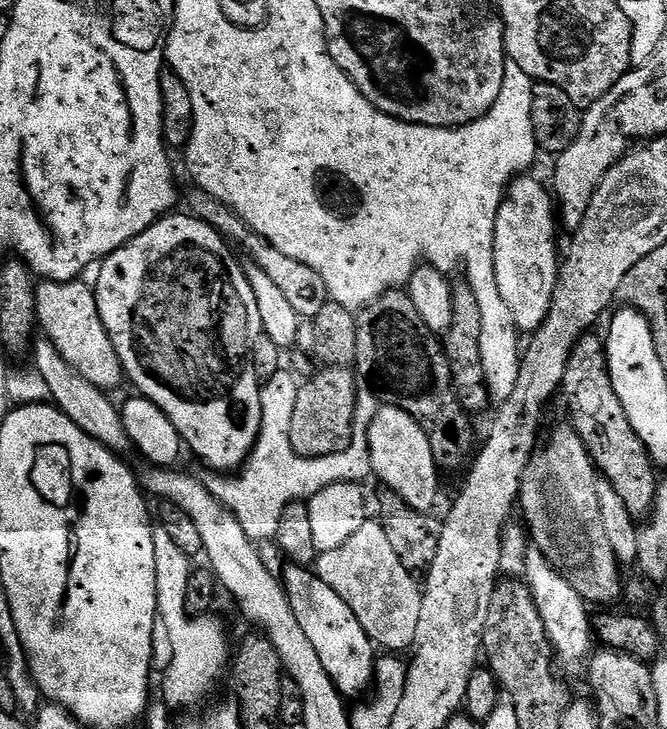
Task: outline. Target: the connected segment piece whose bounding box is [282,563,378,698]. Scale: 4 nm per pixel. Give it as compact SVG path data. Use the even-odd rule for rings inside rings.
M289 563L288 569L282 572L284 592L290 602L290 610L294 610L294 618L298 618L298 626L310 638L314 650L318 650L318 658L322 658L322 666L326 666L326 674L336 684L341 695L351 698L360 693L367 685L373 683L376 670L377 649L372 640L362 630L362 622L354 618L354 610L322 582L311 567Z

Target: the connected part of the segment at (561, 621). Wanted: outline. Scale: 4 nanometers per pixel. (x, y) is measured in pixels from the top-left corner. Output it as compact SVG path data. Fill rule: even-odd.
M539 550L529 551L524 576L544 619L546 634L552 644L555 659L557 661L565 660L568 664L576 664L584 655L587 657L593 651L594 624L590 616L588 620L590 608L580 597L578 590L574 590L574 586L570 586L570 582L561 576L559 568L555 568Z

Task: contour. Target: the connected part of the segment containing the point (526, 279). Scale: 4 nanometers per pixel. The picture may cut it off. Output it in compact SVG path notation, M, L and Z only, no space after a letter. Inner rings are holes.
M532 174L517 176L504 189L504 200L498 206L498 218L492 239L492 277L498 281L498 294L502 294L502 302L506 302L506 306L510 306L510 314L514 314L517 329L524 334L535 334L542 322L546 322L552 309L561 266L558 256L556 260L556 224L558 228L558 220L554 215L553 193L549 189L547 192L543 182L535 180Z

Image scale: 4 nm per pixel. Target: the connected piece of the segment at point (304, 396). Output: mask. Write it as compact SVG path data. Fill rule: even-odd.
M325 367L313 380L304 380L298 390L298 402L294 402L294 422L290 422L293 448L299 456L322 456L345 451L351 445L352 423L355 422L358 376L352 368Z

